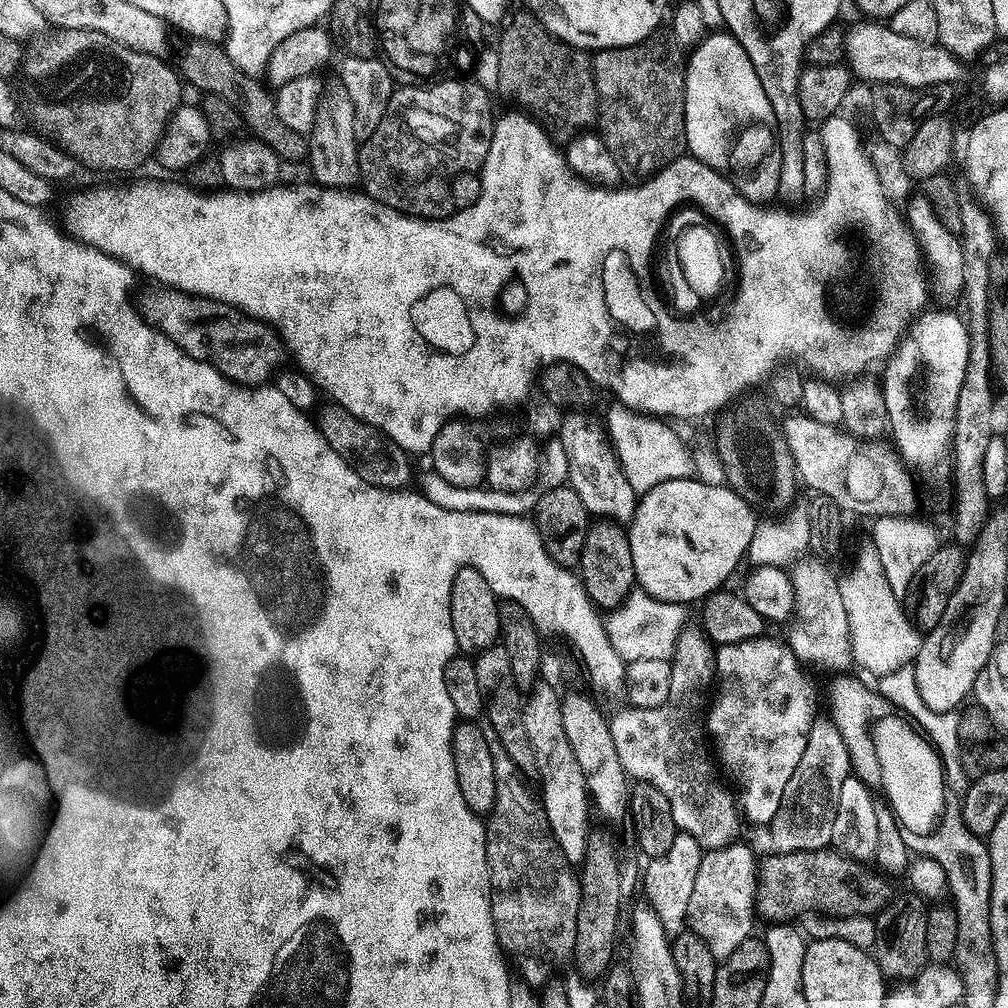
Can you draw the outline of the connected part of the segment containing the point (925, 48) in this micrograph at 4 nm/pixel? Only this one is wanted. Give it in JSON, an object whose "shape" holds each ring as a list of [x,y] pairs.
{"shape":[[[872,18],[861,19],[861,24],[856,24],[847,29],[844,38],[844,55],[847,67],[853,77],[871,82],[883,82],[886,84],[905,84],[911,88],[925,88],[930,84],[952,84],[964,76],[965,65],[950,50],[946,50],[940,43],[927,44],[918,42],[914,38],[906,38],[906,34],[898,34],[887,23],[877,22]]]}

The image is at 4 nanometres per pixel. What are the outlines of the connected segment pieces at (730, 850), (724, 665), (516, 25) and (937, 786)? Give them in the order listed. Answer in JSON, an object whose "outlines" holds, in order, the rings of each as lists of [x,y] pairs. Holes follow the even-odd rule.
{"outlines":[[[[741,842],[727,844],[725,848],[714,848],[705,851],[702,862],[698,866],[698,878],[694,878],[694,890],[690,894],[690,906],[688,907],[687,927],[706,946],[710,946],[710,954],[714,954],[717,962],[723,962],[742,946],[744,940],[753,935],[752,916],[756,906],[756,878],[758,875],[758,856],[755,856],[746,845]]],[[[765,634],[753,640],[722,644],[716,648],[718,687],[706,713],[706,728],[714,741],[719,763],[724,763],[729,774],[740,783],[738,794],[747,819],[749,816],[754,823],[764,826],[771,825],[774,814],[778,814],[786,782],[790,782],[790,774],[798,770],[798,762],[802,762],[802,750],[806,750],[808,735],[818,719],[816,692],[804,673],[805,665],[783,639],[771,640],[770,636]]],[[[519,10],[507,17],[503,25],[504,33],[500,36],[500,44],[495,45],[498,54],[498,92],[508,100],[516,100],[515,107],[529,115],[548,137],[557,145],[567,146],[572,139],[597,123],[596,87],[592,77],[592,65],[583,51],[571,48],[562,43],[554,34],[542,26],[542,22],[527,10]]],[[[901,714],[897,720],[878,722],[877,718],[874,726],[876,726],[876,744],[880,752],[880,757],[876,760],[882,760],[884,770],[888,772],[888,788],[882,796],[896,819],[900,821],[900,827],[915,832],[918,828],[916,820],[935,822],[938,818],[942,818],[940,803],[950,795],[950,788],[944,781],[946,768],[938,768],[938,762],[942,759],[941,753],[930,752],[928,756],[928,748],[932,745],[931,739],[925,736],[923,731],[904,714]],[[916,786],[922,786],[926,790],[926,800],[918,798],[915,802],[906,800],[914,790],[918,790]]]]}

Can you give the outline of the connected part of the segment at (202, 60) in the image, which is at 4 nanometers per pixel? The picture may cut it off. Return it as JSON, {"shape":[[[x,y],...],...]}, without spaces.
{"shape":[[[193,39],[189,44],[180,64],[178,63],[179,75],[187,83],[189,80],[194,87],[201,88],[201,93],[222,98],[233,113],[237,112],[244,119],[245,126],[252,131],[249,133],[266,146],[270,146],[281,161],[308,160],[308,142],[305,133],[290,130],[290,126],[283,124],[276,113],[273,93],[263,83],[260,85],[261,81],[257,77],[248,76],[245,72],[241,72],[238,66],[234,66],[234,62],[230,62],[228,53],[219,43]]]}

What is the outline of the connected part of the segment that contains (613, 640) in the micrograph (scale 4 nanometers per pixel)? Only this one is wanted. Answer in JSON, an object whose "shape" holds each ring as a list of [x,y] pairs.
{"shape":[[[633,590],[624,600],[607,613],[604,629],[610,638],[610,646],[625,662],[638,658],[662,658],[671,660],[680,631],[686,627],[683,604],[667,604],[643,590]]]}

